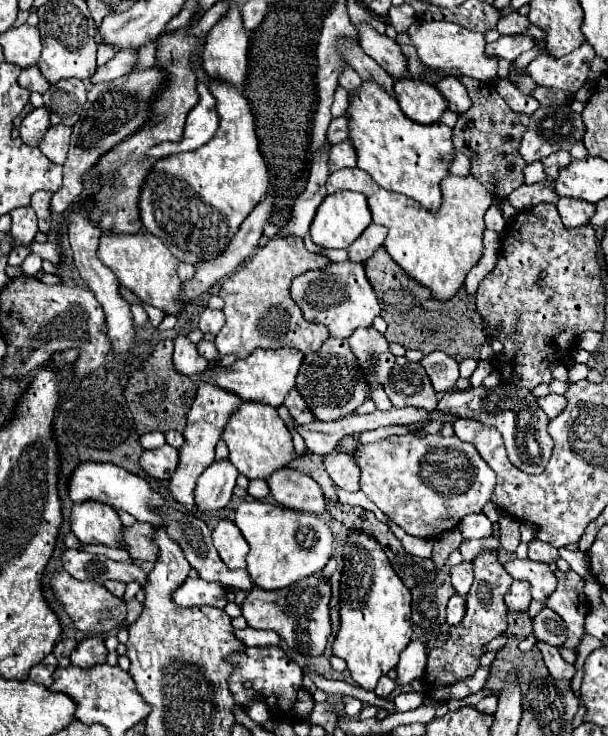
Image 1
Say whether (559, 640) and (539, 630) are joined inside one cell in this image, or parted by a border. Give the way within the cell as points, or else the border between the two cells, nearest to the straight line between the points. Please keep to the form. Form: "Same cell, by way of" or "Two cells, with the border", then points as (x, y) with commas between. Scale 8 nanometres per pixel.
Same cell, by way of (558, 641)

